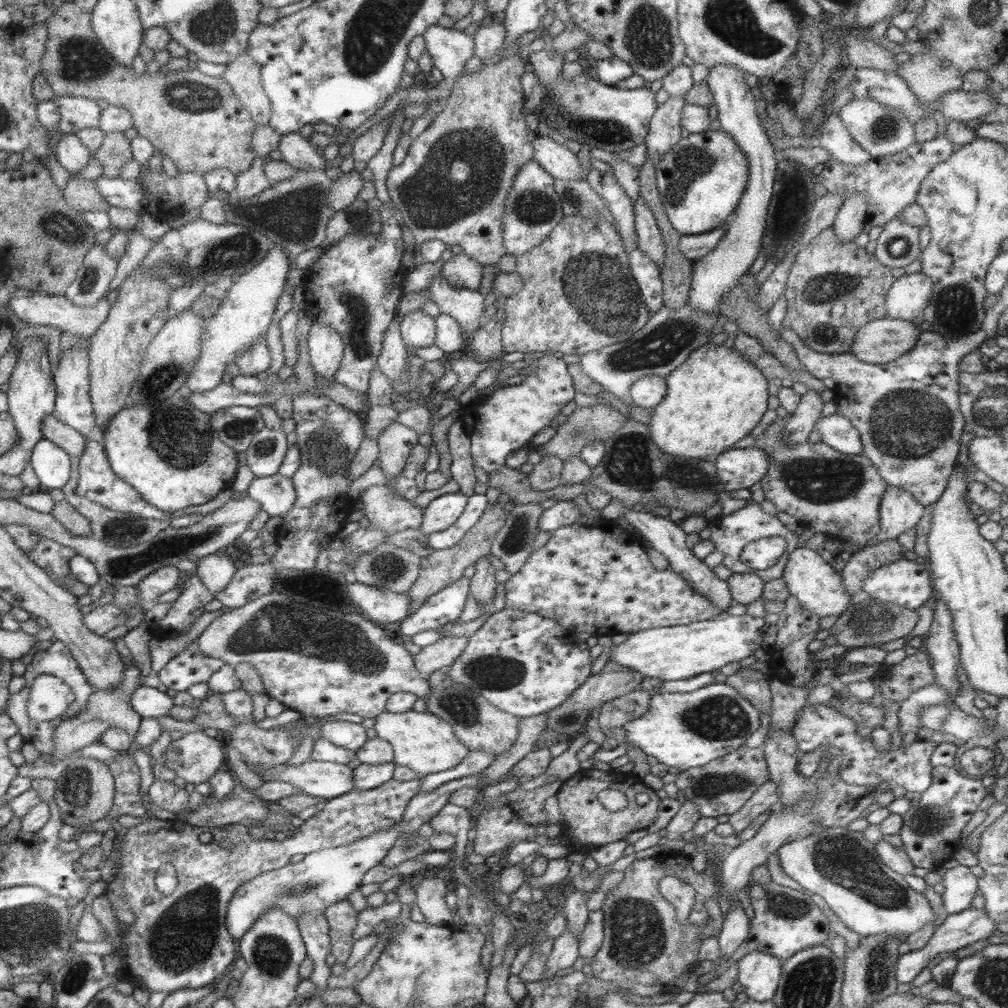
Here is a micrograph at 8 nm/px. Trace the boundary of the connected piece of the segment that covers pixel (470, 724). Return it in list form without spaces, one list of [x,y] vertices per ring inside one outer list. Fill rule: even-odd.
[[[437,669],[426,678],[428,680],[428,691],[424,696],[425,710],[452,726],[453,735],[470,752],[464,760],[461,760],[453,768],[427,774],[420,778],[421,785],[419,785],[419,791],[417,792],[431,792],[431,790],[449,782],[449,780],[457,780],[457,778],[465,778],[465,776],[469,777],[481,773],[494,762],[497,755],[509,750],[518,735],[518,718],[516,716],[490,705],[488,700],[485,700],[475,691],[470,691],[459,683],[453,682],[448,677],[447,671],[447,669]]]

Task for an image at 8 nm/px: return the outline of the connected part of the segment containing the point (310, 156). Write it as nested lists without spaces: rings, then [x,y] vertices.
[[[298,132],[281,134],[278,150],[281,161],[290,164],[296,170],[325,170],[323,155],[317,154],[308,138]]]

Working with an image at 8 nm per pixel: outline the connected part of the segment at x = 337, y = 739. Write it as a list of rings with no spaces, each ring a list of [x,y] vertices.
[[[330,719],[322,722],[319,734],[332,744],[357,752],[368,740],[365,731],[361,724]]]

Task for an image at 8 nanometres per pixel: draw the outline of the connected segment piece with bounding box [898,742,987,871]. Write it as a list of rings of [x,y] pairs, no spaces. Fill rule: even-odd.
[[[943,742],[937,744],[930,756],[932,782],[928,789],[917,797],[917,806],[911,806],[901,816],[904,825],[898,830],[904,844],[902,849],[911,859],[913,866],[933,871],[960,847],[959,834],[972,814],[977,811],[979,803],[985,797],[980,777],[960,776],[955,770],[955,744]]]

